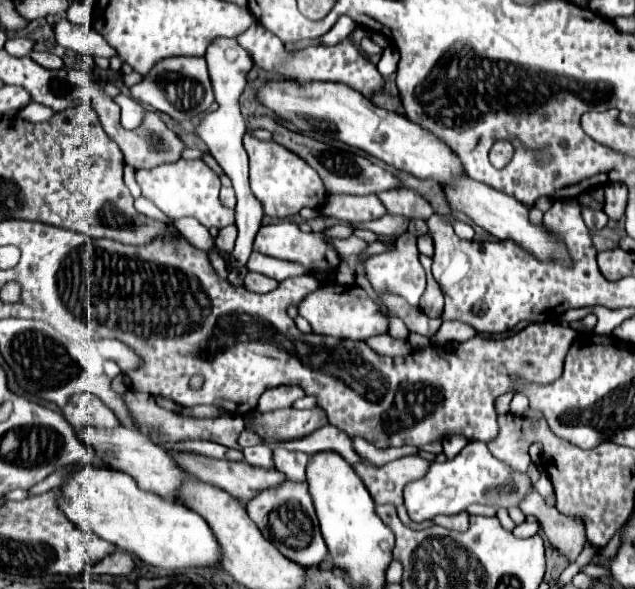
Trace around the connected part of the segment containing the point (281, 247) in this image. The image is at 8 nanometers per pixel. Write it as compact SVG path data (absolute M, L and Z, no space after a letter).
M289 221L261 225L259 231L257 231L257 235L255 235L253 249L259 251L259 253L263 253L263 255L269 255L269 257L287 259L287 261L299 261L307 269L311 269L311 267L317 265L317 267L321 267L325 271L333 271L343 261L343 257L335 251L335 247L329 245L329 243L325 243L319 233L303 233L303 231L299 231L299 227L295 223L289 223Z

